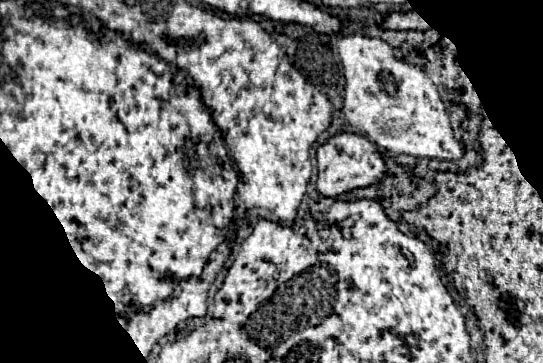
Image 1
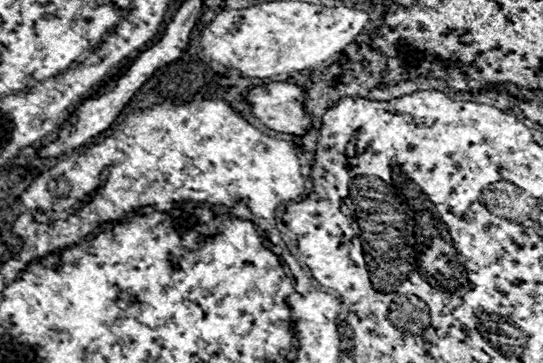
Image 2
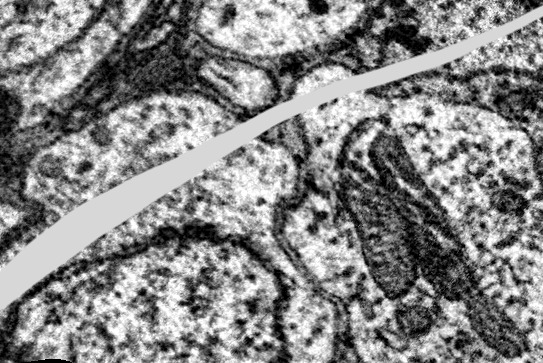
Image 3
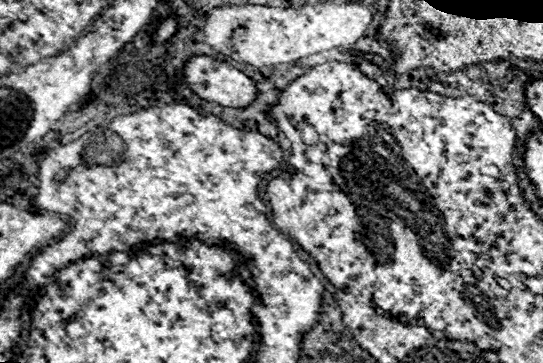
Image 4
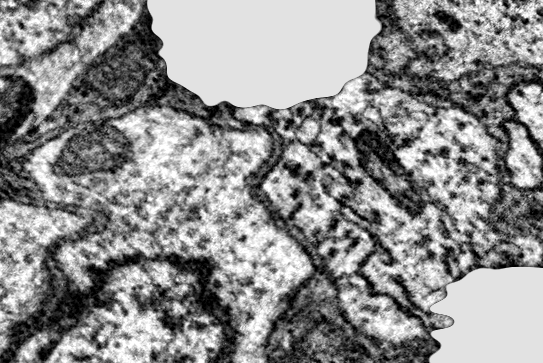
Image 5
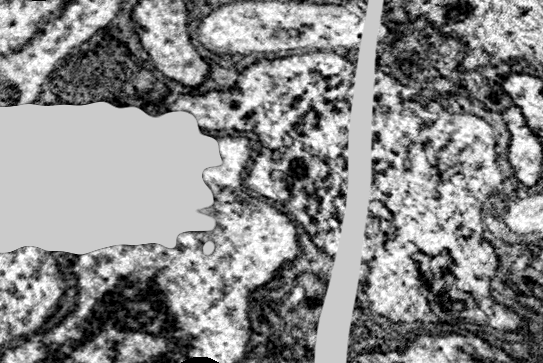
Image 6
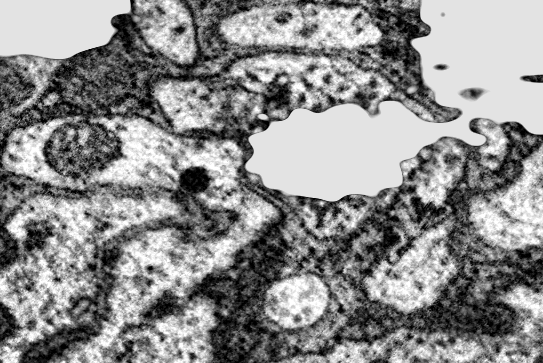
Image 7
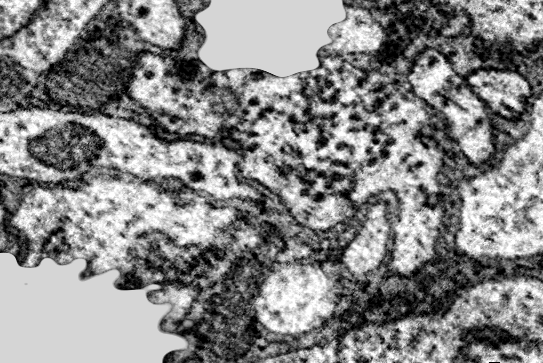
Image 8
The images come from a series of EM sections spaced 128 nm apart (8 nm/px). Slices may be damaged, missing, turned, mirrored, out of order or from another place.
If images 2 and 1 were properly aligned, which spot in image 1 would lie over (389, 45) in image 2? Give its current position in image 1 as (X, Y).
(446, 196)

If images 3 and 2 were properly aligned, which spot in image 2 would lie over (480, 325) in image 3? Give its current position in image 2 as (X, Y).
(475, 319)

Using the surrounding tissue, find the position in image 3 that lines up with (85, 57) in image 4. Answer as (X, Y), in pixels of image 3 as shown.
(81, 49)

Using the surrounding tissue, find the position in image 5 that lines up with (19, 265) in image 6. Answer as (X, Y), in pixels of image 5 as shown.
(35, 264)

